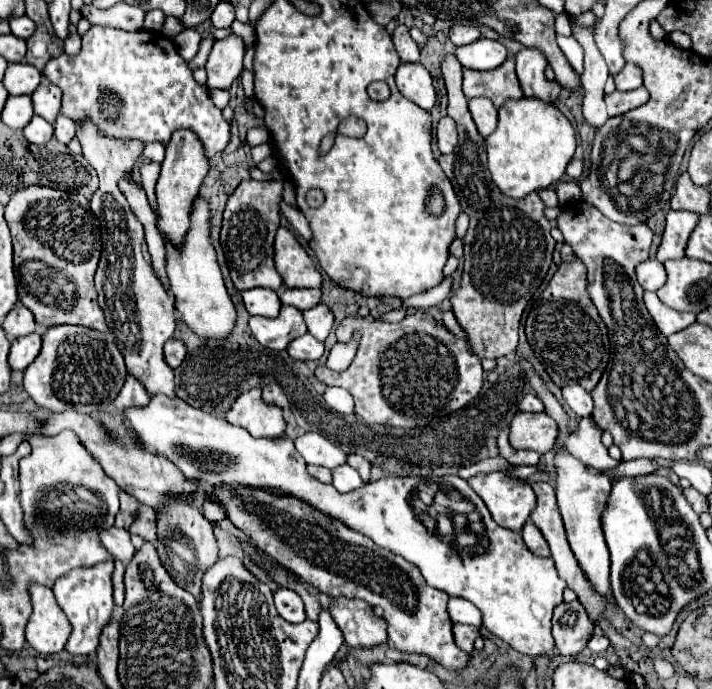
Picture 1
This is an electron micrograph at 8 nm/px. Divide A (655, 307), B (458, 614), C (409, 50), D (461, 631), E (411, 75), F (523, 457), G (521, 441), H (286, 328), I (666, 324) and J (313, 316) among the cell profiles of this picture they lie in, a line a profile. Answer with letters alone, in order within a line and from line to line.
A I
B
C
D
E
F
G
H
J

